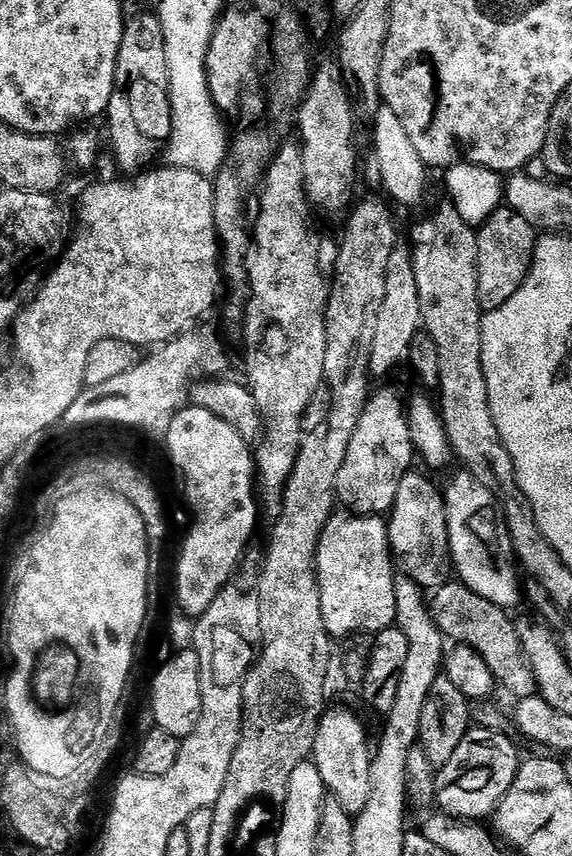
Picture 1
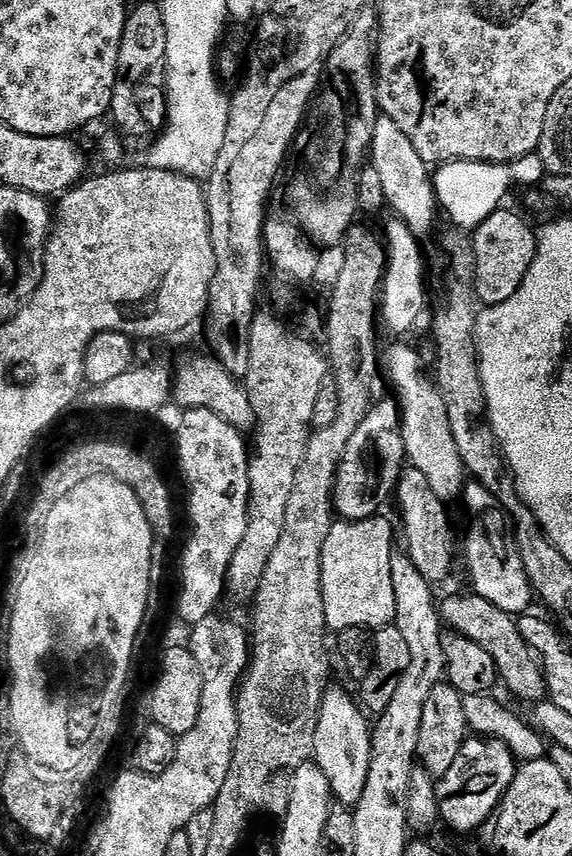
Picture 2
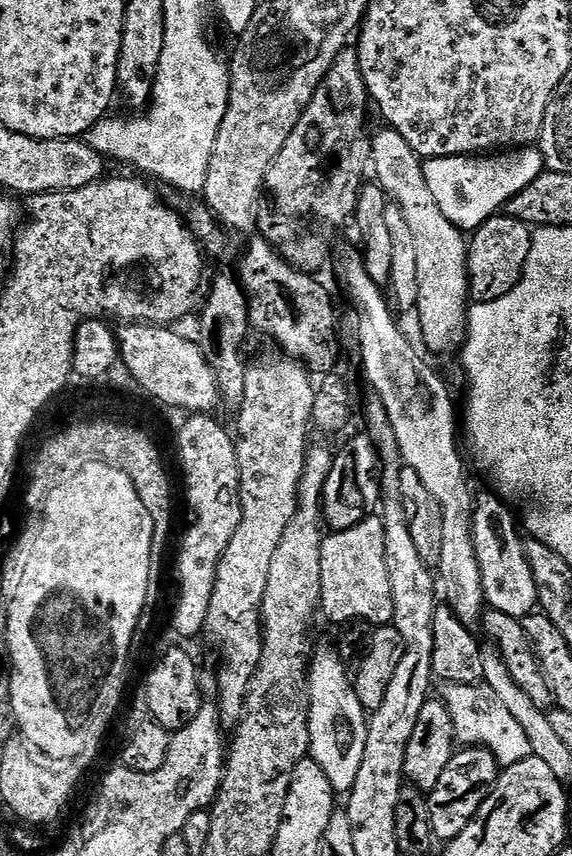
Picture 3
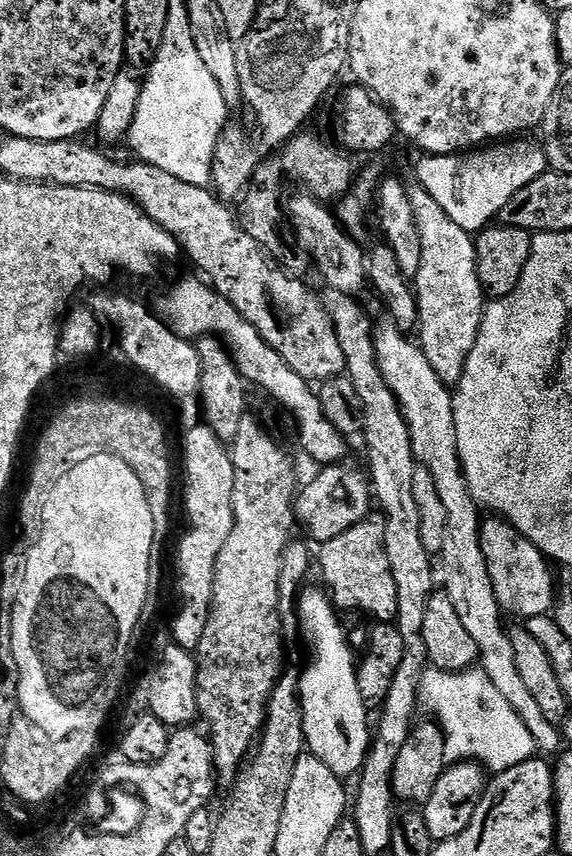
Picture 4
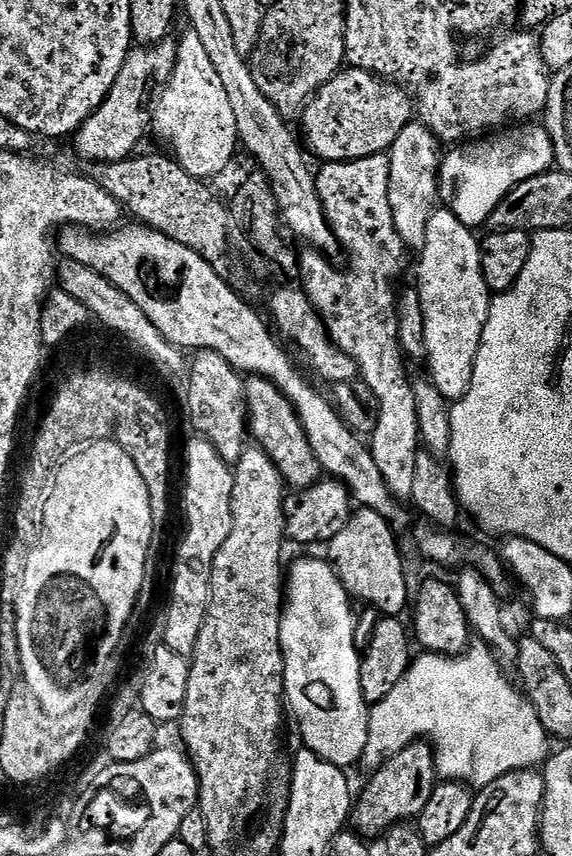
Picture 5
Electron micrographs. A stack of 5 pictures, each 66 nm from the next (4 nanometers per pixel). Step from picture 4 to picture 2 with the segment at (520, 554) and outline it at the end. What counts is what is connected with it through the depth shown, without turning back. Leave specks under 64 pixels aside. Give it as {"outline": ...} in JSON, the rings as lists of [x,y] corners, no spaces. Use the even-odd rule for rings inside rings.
{"outline":[[[491,491],[478,492],[476,506],[482,509],[482,518],[474,518],[474,524],[466,524],[474,538],[462,538],[464,568],[472,583],[471,591],[498,606],[510,617],[519,618],[531,609],[528,607],[534,601],[534,593],[512,537],[511,523]]]}

